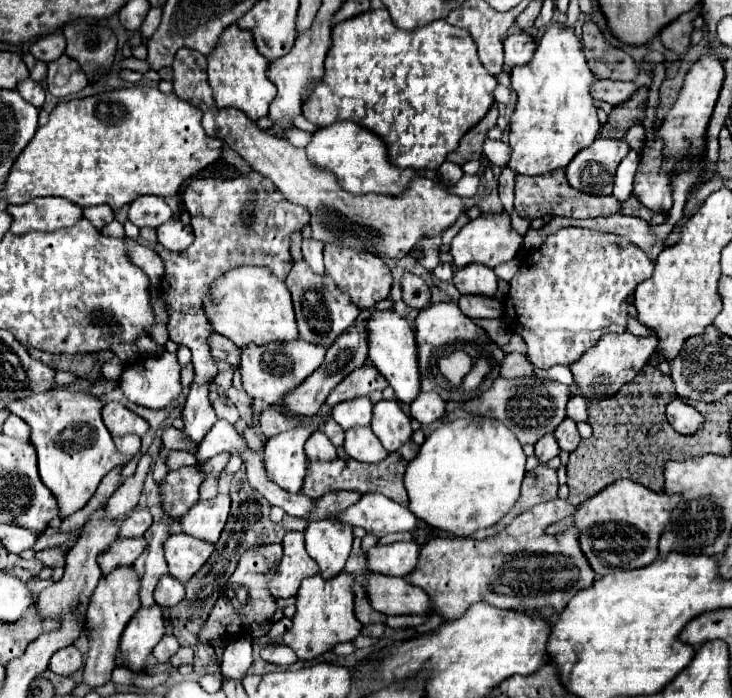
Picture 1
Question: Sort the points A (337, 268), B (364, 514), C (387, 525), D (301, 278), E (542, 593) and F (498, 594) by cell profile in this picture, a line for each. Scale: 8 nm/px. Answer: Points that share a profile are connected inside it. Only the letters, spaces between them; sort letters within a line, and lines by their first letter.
A
B C
D
E F

